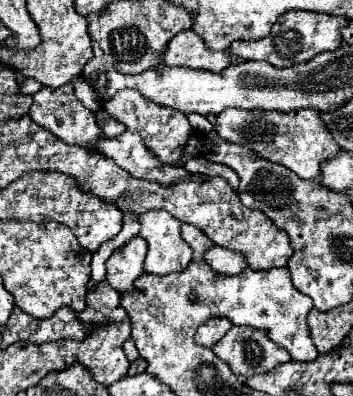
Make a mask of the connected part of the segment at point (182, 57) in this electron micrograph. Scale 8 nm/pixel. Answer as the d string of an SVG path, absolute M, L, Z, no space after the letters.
M193 30L179 32L167 46L163 62L167 66L185 66L185 68L203 68L209 72L221 72L231 66L231 56L227 50L211 52L203 38Z

